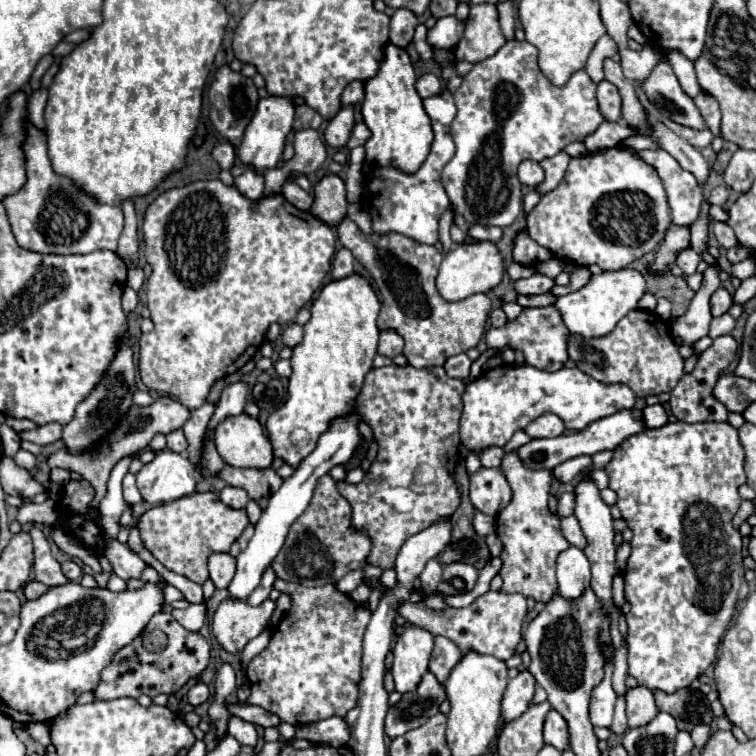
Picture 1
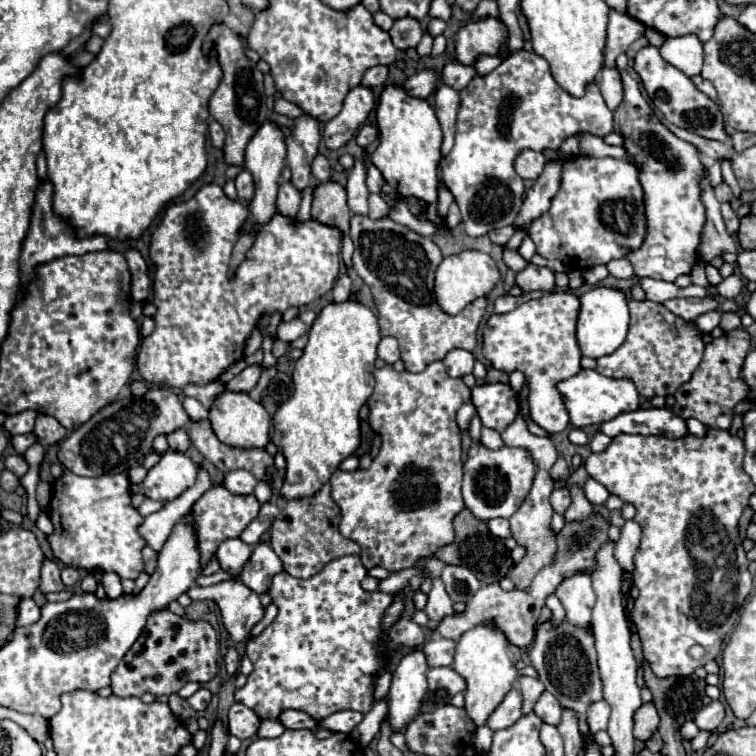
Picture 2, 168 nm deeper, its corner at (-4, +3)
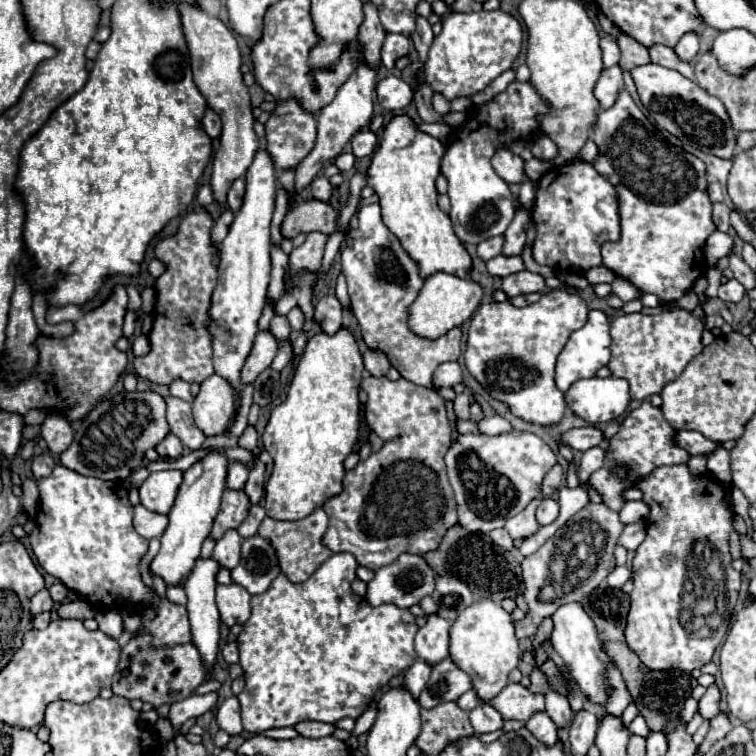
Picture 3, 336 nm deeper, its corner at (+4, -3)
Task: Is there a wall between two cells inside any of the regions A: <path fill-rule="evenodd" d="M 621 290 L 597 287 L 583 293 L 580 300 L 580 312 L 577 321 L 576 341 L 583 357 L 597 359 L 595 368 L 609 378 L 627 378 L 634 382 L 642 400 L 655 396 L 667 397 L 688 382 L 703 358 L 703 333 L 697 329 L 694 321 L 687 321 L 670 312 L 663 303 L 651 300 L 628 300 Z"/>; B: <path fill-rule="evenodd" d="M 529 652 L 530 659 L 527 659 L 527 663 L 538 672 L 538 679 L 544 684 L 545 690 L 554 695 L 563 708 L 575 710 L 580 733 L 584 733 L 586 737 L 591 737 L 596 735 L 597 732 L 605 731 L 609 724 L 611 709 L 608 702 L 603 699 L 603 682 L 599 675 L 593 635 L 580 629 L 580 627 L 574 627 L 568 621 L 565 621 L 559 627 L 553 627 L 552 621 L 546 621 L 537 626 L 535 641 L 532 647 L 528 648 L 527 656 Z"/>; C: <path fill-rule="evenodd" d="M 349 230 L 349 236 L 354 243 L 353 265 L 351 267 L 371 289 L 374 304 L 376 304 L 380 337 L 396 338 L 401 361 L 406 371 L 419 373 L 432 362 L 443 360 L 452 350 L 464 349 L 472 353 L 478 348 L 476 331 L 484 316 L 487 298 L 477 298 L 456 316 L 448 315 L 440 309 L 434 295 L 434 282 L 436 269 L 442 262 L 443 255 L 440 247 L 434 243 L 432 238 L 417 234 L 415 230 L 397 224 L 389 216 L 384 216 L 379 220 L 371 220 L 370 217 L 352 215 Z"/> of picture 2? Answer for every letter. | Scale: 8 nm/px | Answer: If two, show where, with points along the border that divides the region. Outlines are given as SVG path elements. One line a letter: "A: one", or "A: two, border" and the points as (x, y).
A: two, border (629, 300), (628, 329), (624, 340), (611, 353), (597, 359)
B: two, border (603, 699), (594, 701), (586, 710), (586, 723), (592, 735)
C: one

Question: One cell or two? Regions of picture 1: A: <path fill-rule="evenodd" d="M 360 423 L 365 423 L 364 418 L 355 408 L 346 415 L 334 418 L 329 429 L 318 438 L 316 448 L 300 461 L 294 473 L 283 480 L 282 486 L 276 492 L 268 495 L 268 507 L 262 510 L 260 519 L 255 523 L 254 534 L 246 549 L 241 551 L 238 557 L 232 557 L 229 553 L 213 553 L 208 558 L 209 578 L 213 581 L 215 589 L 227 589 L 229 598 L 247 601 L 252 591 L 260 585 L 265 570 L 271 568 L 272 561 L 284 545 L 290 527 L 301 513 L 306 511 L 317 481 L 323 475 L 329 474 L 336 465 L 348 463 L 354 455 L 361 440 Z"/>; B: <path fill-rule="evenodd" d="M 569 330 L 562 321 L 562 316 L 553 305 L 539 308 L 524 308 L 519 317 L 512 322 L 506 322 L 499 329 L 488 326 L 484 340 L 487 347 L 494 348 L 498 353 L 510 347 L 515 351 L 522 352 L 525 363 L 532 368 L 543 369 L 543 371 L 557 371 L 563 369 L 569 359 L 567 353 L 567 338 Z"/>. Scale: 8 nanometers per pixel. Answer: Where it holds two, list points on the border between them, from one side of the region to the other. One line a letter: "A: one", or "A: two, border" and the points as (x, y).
A: two, border (235, 557), (235, 571), (227, 588)
B: one

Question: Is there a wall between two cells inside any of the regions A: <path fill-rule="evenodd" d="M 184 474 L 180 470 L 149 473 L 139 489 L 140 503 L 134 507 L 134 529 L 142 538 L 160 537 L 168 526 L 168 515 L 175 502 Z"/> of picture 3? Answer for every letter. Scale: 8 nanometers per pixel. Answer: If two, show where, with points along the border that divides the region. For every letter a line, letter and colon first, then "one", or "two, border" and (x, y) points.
A: two, border (140, 503), (148, 509), (166, 515)

